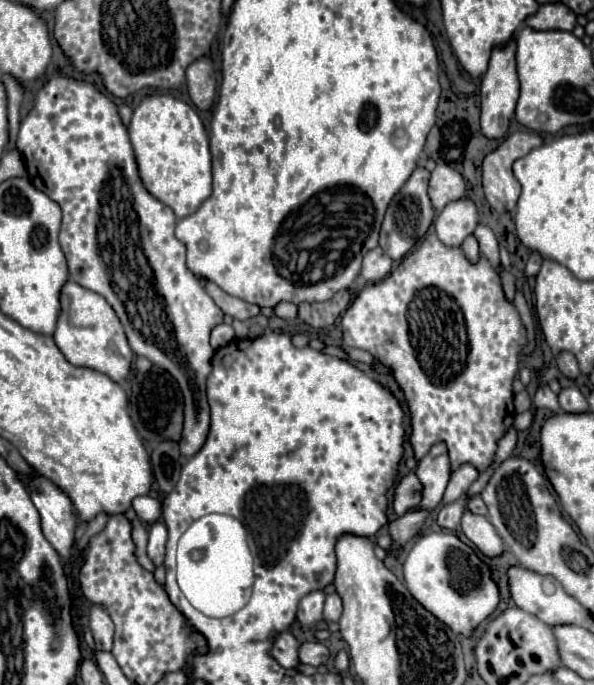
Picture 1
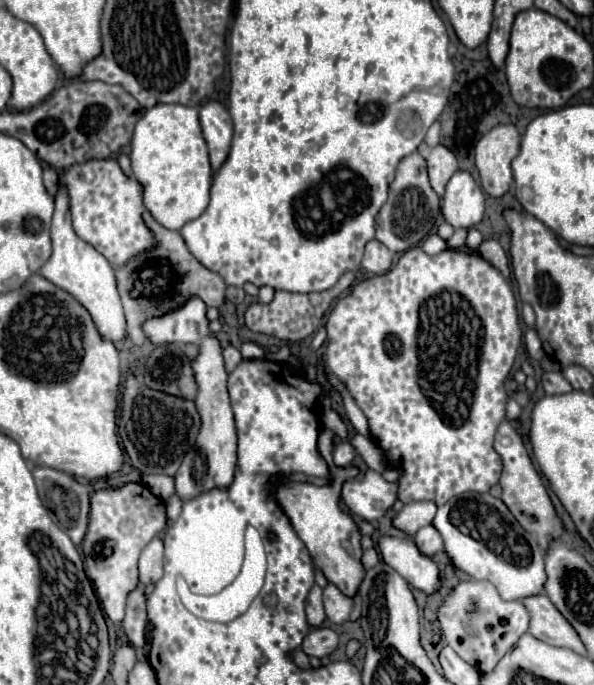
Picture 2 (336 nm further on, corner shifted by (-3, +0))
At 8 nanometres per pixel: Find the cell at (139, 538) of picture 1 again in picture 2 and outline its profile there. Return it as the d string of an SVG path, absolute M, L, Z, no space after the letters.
M127 482L119 490L99 490L91 496L89 528L83 548L83 568L89 576L93 590L111 622L121 622L125 616L127 594L139 584L137 560L141 550L159 534L167 524L165 504L155 498L149 488L137 482Z

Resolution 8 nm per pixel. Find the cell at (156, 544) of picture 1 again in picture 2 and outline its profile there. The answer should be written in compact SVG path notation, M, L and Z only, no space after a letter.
M155 536L139 558L139 582L143 586L155 584L163 576L163 540Z

